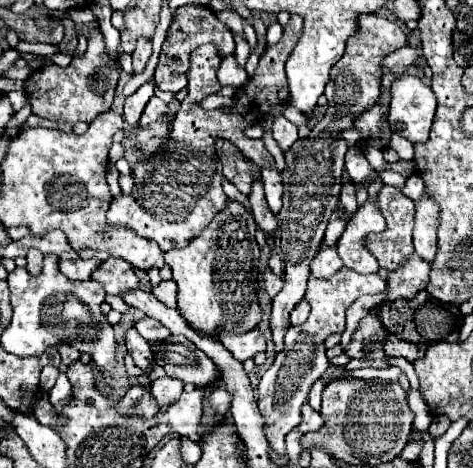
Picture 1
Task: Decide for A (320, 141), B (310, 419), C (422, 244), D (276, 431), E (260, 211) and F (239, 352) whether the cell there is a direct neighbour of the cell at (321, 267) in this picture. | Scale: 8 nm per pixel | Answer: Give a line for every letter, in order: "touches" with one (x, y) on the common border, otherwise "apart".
A: touches (311, 260)
B: apart
C: apart
D: touches (326, 277)
E: apart
F: apart

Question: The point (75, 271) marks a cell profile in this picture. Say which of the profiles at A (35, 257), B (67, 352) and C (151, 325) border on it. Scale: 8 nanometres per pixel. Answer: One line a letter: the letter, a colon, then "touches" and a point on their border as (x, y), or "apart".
A: apart
B: apart
C: apart

